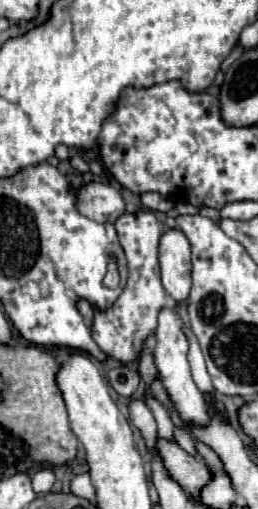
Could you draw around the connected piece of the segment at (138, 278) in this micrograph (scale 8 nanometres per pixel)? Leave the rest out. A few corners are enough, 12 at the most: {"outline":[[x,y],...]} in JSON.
{"outline":[[155,212],[115,222],[129,280],[93,338],[133,362],[169,302],[159,274]]}

